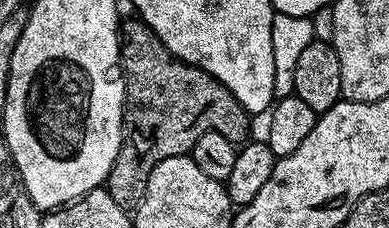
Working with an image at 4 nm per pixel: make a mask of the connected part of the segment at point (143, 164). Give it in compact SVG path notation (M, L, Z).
M139 18L120 21L121 70L125 78L125 123L121 149L111 166L104 189L126 210L136 210L147 194L151 170L166 158L192 153L195 142L208 132L223 134L240 145L249 132L251 117L211 74L175 58Z

